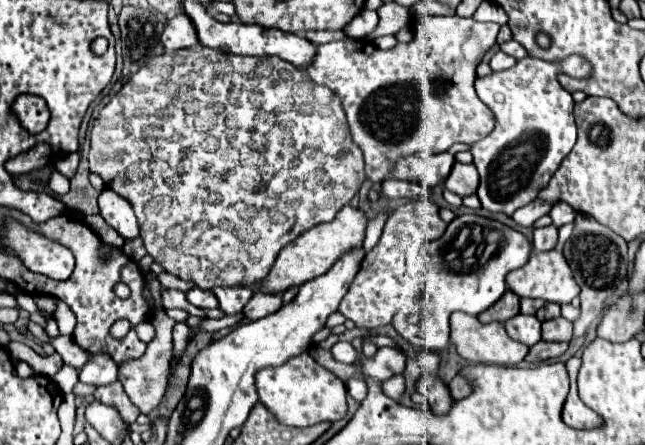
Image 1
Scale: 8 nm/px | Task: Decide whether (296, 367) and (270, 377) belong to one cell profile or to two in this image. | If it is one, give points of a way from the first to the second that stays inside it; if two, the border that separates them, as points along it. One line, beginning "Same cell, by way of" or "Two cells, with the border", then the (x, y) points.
Same cell, by way of (271, 386)

